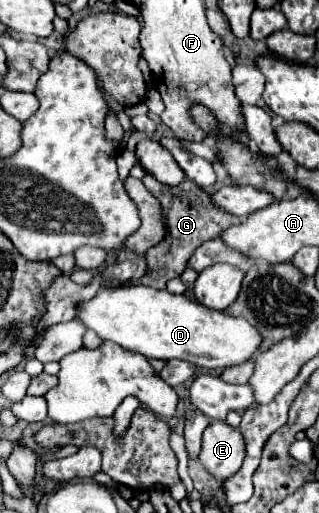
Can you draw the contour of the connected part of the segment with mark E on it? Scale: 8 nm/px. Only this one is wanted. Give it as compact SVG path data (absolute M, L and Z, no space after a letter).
M212 421L202 439L200 463L218 481L228 481L244 461L244 439L240 429L232 429L222 421Z

